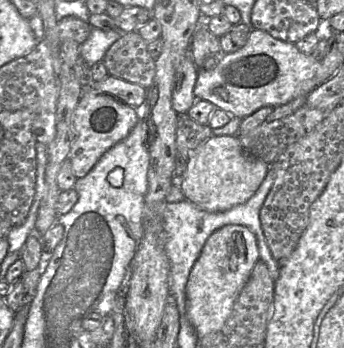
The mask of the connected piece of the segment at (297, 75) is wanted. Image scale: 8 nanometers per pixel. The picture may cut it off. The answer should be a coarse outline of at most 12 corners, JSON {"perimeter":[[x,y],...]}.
{"perimeter":[[252,29],[198,69],[196,100],[239,118],[316,86],[319,62]]}

